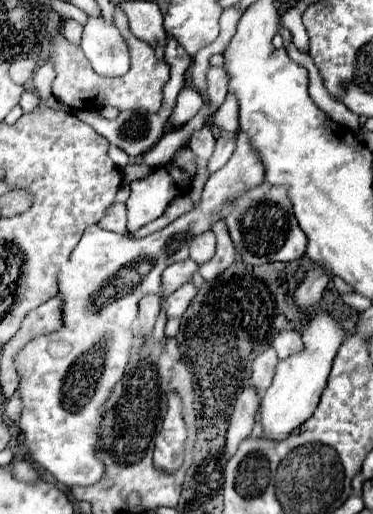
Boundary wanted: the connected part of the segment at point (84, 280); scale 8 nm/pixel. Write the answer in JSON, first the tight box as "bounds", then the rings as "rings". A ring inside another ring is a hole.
{"bounds":[16,131,264,487],"rings":[[[240,131],[238,133],[238,147],[230,161],[216,173],[210,175],[200,203],[186,215],[178,217],[174,223],[156,231],[142,239],[128,239],[120,233],[100,229],[98,225],[90,225],[76,249],[72,251],[66,265],[58,271],[58,297],[62,299],[62,327],[50,335],[38,335],[32,343],[26,343],[22,351],[18,351],[16,369],[20,375],[18,393],[22,399],[22,417],[20,417],[20,431],[22,443],[28,447],[32,459],[52,473],[62,485],[66,487],[88,487],[102,479],[104,463],[96,457],[98,439],[100,439],[100,425],[102,425],[102,407],[110,397],[114,383],[118,383],[126,371],[130,361],[132,341],[134,341],[134,323],[138,317],[138,303],[146,295],[162,297],[162,271],[176,263],[188,259],[188,249],[192,237],[204,233],[212,227],[214,221],[226,219],[234,209],[234,199],[242,195],[248,187],[260,185],[264,181],[264,167],[258,159],[254,147],[250,147],[250,137]]]}

